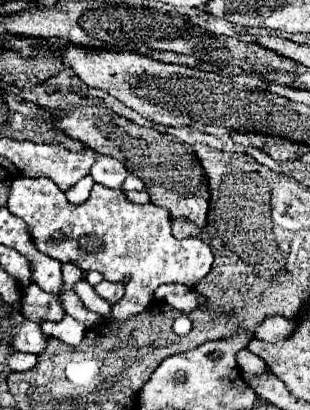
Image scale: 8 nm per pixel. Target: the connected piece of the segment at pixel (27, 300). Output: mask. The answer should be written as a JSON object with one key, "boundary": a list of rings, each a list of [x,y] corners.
{"boundary":[[[28,284],[22,294],[22,314],[26,314],[32,322],[60,322],[64,318],[62,304],[58,302],[58,296],[42,292],[36,284]]]}

